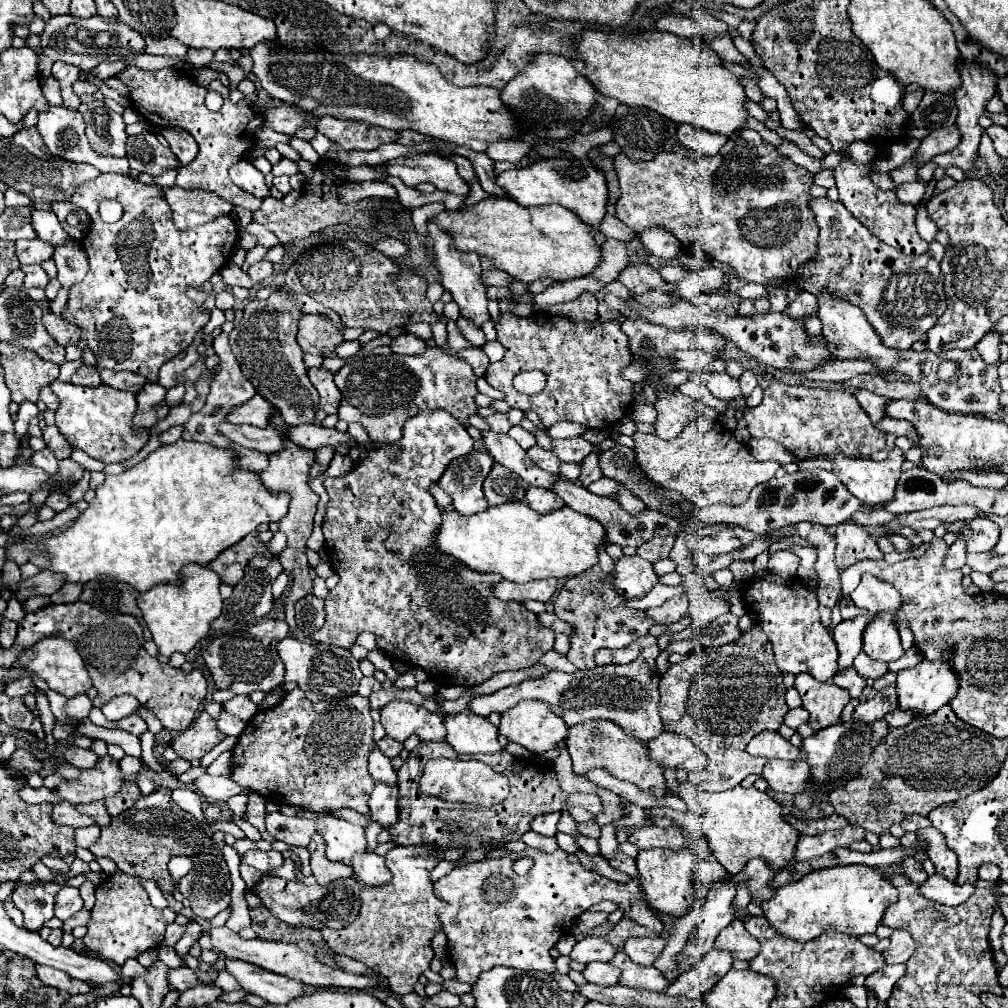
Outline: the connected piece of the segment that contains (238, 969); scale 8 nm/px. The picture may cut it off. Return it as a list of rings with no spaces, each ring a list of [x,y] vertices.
[[[228,960],[228,974],[236,978],[240,988],[248,994],[256,994],[270,1004],[284,1004],[304,994],[304,984],[298,980],[284,978],[280,974],[260,970],[248,962]]]

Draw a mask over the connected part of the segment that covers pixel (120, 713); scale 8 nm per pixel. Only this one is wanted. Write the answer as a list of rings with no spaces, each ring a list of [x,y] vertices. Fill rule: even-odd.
[[[116,696],[114,700],[110,700],[108,704],[102,706],[102,712],[106,716],[106,720],[120,720],[124,716],[130,716],[138,710],[140,702],[136,702],[136,698],[132,696]]]

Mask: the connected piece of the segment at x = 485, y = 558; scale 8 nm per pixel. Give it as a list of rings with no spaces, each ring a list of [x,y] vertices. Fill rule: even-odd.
[[[524,502],[488,506],[486,510],[462,516],[456,510],[442,510],[442,524],[434,534],[438,552],[456,558],[476,572],[496,572],[510,582],[528,582],[542,578],[576,576],[598,562],[596,546],[606,538],[600,522],[568,506],[538,514]]]

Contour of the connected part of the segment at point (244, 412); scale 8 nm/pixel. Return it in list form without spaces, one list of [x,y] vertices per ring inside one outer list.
[[[256,394],[246,404],[232,410],[226,416],[226,420],[230,424],[252,424],[252,426],[264,428],[272,420],[272,412],[274,412],[274,406],[268,400],[264,400],[260,394]]]

